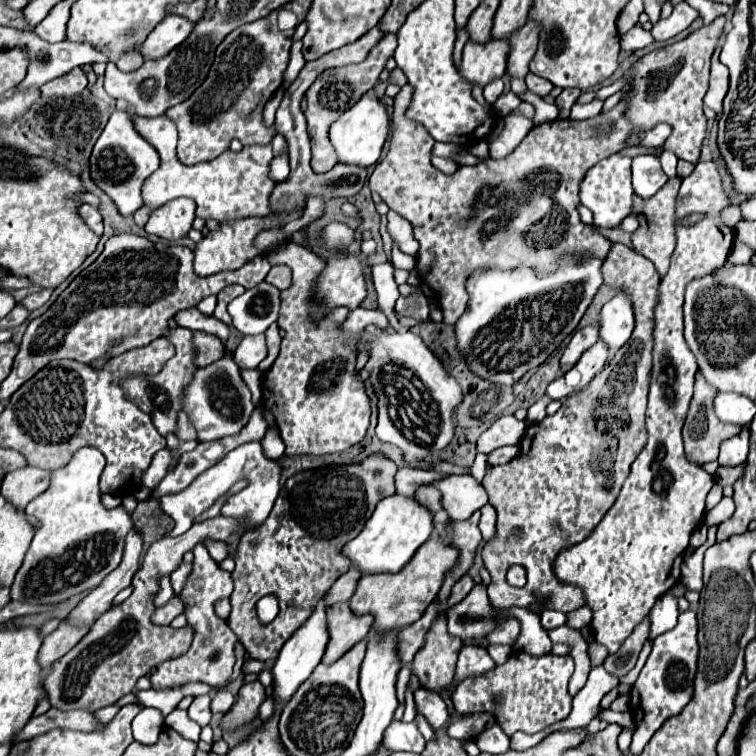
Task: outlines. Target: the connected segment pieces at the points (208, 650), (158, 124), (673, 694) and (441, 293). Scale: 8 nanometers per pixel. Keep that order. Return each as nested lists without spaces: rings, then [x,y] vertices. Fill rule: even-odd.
[[[200,541],[200,543],[192,549],[192,553],[194,553],[192,571],[190,571],[190,575],[188,575],[188,579],[186,579],[186,583],[184,583],[184,589],[178,593],[178,597],[184,601],[184,615],[188,617],[188,623],[194,627],[194,633],[196,633],[196,635],[194,635],[194,657],[188,659],[188,657],[184,655],[184,657],[178,659],[178,661],[174,661],[174,659],[172,659],[172,661],[166,661],[164,671],[162,671],[162,665],[160,665],[160,671],[156,671],[156,675],[150,677],[150,681],[152,681],[152,689],[156,689],[156,691],[182,687],[182,685],[196,683],[196,681],[198,681],[198,683],[208,683],[210,687],[226,687],[228,681],[230,681],[230,677],[232,677],[234,663],[236,663],[234,643],[238,641],[238,637],[236,637],[234,631],[228,627],[228,623],[226,623],[224,619],[220,619],[220,617],[214,613],[214,603],[216,603],[218,599],[228,597],[228,595],[232,593],[232,589],[234,589],[234,585],[232,585],[232,577],[230,577],[228,571],[224,571],[224,569],[220,567],[220,563],[216,563],[216,561],[210,557],[210,553],[208,553],[204,541]]]
[[[132,115],[134,127],[138,133],[160,153],[160,167],[154,171],[142,187],[142,197],[146,207],[158,209],[170,199],[176,197],[190,197],[196,203],[196,217],[200,219],[216,219],[218,223],[226,221],[240,221],[246,217],[264,217],[270,213],[268,209],[268,195],[274,187],[274,181],[268,177],[268,163],[272,159],[272,145],[252,145],[244,147],[242,151],[224,151],[218,159],[208,163],[198,163],[186,167],[178,161],[176,154],[178,131],[176,125],[168,117],[138,117]]]
[[[686,611],[686,613],[680,613],[678,625],[674,629],[670,629],[670,631],[666,631],[666,633],[662,633],[654,639],[652,653],[650,653],[644,669],[640,671],[640,677],[636,679],[636,683],[632,685],[632,691],[630,691],[630,713],[636,719],[636,731],[634,731],[632,745],[630,745],[632,753],[640,753],[644,749],[644,745],[650,741],[650,737],[656,733],[656,729],[666,721],[666,717],[672,717],[672,715],[680,713],[684,709],[684,705],[692,699],[692,679],[694,679],[694,673],[696,673],[696,659],[698,659],[696,633],[698,633],[696,613]]]
[[[404,85],[400,89],[400,93],[394,97],[394,113],[392,113],[392,139],[390,139],[390,149],[386,153],[386,157],[376,165],[374,173],[370,175],[368,179],[368,187],[372,193],[378,193],[382,197],[382,201],[396,213],[400,213],[404,219],[408,219],[414,227],[414,237],[416,241],[420,243],[420,249],[418,249],[418,255],[416,255],[416,271],[420,275],[420,281],[424,285],[428,285],[436,297],[438,297],[438,303],[440,303],[440,309],[444,313],[444,323],[448,325],[454,325],[458,321],[458,317],[464,313],[466,309],[466,281],[468,281],[468,275],[474,271],[474,269],[522,269],[522,267],[528,267],[528,269],[534,269],[538,273],[552,273],[552,269],[558,267],[558,261],[562,255],[570,255],[570,257],[578,257],[578,259],[590,259],[590,257],[598,257],[598,259],[604,259],[608,249],[610,249],[610,241],[600,235],[596,231],[596,227],[592,225],[584,225],[580,221],[580,215],[576,211],[576,205],[580,203],[578,201],[578,185],[584,177],[584,173],[596,165],[598,161],[606,159],[608,155],[612,153],[618,153],[622,147],[624,147],[624,139],[628,137],[628,121],[624,119],[624,101],[618,103],[614,109],[610,109],[608,113],[600,113],[592,119],[584,119],[584,121],[572,121],[572,119],[556,119],[556,121],[550,121],[550,123],[542,123],[542,125],[536,125],[526,137],[524,141],[506,157],[506,159],[500,159],[500,161],[494,161],[494,159],[488,159],[484,163],[478,163],[474,167],[458,167],[458,171],[454,175],[444,175],[442,171],[434,169],[430,159],[432,159],[432,147],[434,147],[434,137],[424,129],[424,125],[416,123],[416,121],[410,121],[404,117],[404,111],[410,103],[410,95],[412,95],[412,87],[410,85]],[[600,125],[608,125],[608,131],[606,133],[598,133],[598,127]]]

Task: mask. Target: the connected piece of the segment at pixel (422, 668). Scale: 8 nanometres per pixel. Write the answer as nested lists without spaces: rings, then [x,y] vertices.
[[[440,613],[426,633],[424,645],[412,661],[412,671],[418,675],[424,689],[432,689],[438,693],[442,689],[452,689],[452,677],[460,647],[462,641],[448,635],[446,615]]]

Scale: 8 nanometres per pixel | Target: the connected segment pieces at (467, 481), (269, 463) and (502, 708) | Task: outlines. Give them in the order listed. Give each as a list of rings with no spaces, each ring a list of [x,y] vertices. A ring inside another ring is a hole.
[[[446,475],[430,483],[442,495],[442,507],[452,521],[468,519],[488,503],[488,495],[472,475]]]
[[[258,441],[236,447],[226,457],[222,457],[214,467],[210,467],[206,473],[202,473],[198,477],[198,481],[194,481],[190,485],[190,489],[184,489],[182,493],[168,495],[168,497],[160,499],[162,513],[172,517],[175,521],[175,527],[165,537],[176,537],[183,534],[188,527],[192,526],[194,519],[198,515],[202,515],[208,507],[212,507],[222,495],[226,495],[230,491],[230,487],[234,483],[238,483],[242,479],[247,479],[249,484],[240,493],[232,495],[224,503],[222,515],[230,517],[230,519],[234,519],[238,523],[238,533],[242,533],[246,527],[262,524],[268,519],[268,515],[270,515],[270,511],[274,507],[274,501],[276,501],[276,497],[280,493],[280,475],[282,475],[280,461],[278,459],[268,459],[262,453],[262,447],[260,447]]]
[[[512,653],[512,657],[504,665],[498,665],[486,677],[482,675],[462,681],[452,691],[452,703],[458,713],[494,711],[500,727],[508,735],[516,731],[534,735],[538,731],[544,731],[546,727],[552,727],[554,723],[560,723],[570,715],[572,695],[566,693],[566,687],[572,673],[574,661],[570,655],[548,653],[542,657],[532,657],[528,653]],[[494,697],[500,697],[498,705],[492,703]]]

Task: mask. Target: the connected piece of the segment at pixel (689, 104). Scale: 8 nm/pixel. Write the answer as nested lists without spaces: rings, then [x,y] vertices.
[[[716,17],[710,25],[702,25],[698,31],[690,33],[686,39],[656,49],[642,59],[638,59],[626,73],[628,85],[622,91],[626,99],[626,119],[634,125],[634,133],[626,139],[628,147],[640,145],[640,135],[658,123],[672,125],[672,135],[662,145],[666,151],[676,153],[678,159],[696,163],[700,157],[700,147],[706,137],[706,117],[702,111],[702,99],[708,89],[710,57],[716,49],[718,39],[724,33],[728,17]]]

